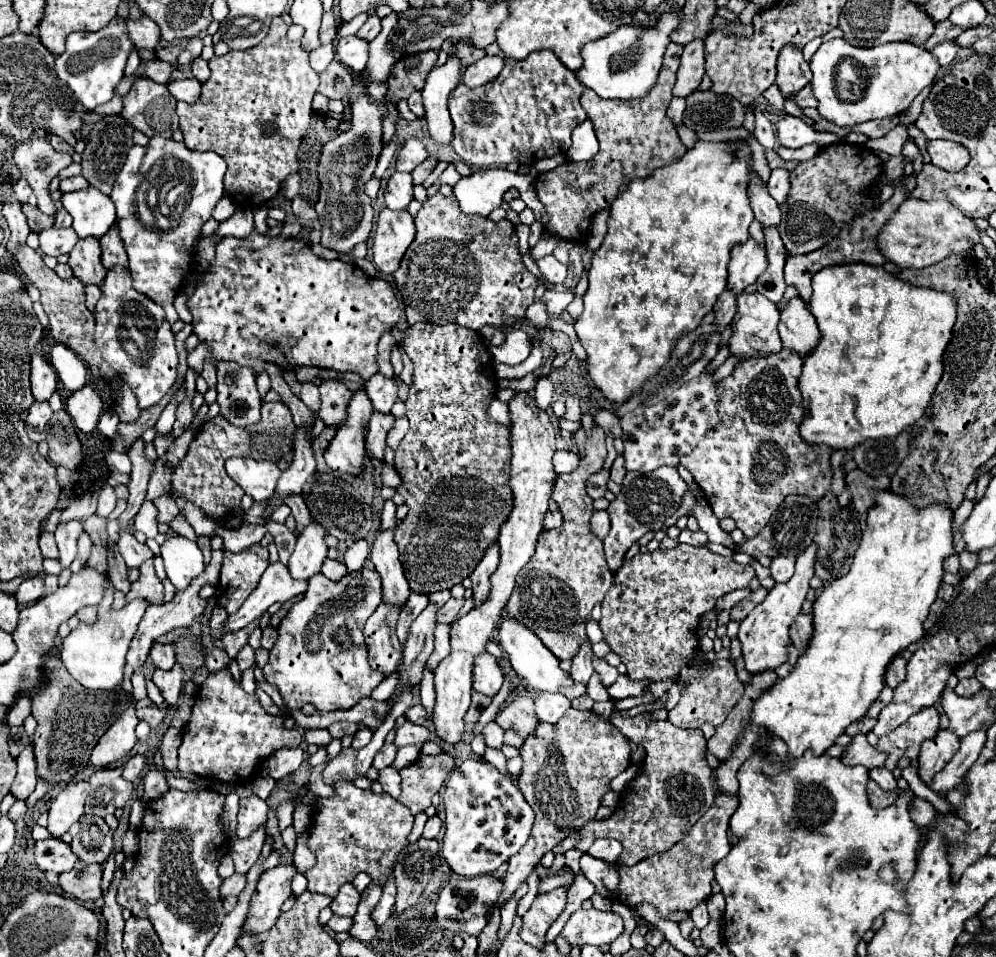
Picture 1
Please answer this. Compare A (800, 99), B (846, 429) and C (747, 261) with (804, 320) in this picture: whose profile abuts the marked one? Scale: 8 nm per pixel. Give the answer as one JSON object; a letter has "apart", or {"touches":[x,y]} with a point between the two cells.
{"A":"apart","B":{"touches":[817,328]},"C":"apart"}

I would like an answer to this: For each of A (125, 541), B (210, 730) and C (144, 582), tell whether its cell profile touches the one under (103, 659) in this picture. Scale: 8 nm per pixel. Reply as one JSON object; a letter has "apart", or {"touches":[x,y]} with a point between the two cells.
{"A":"apart","B":"apart","C":{"touches":[139,599]}}

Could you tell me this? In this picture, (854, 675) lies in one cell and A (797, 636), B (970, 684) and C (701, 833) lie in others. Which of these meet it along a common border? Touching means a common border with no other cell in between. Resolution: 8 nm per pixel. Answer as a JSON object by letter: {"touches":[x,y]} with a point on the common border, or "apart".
{"A":{"touches":[811,636]},"B":"apart","C":{"touches":[727,792]}}

